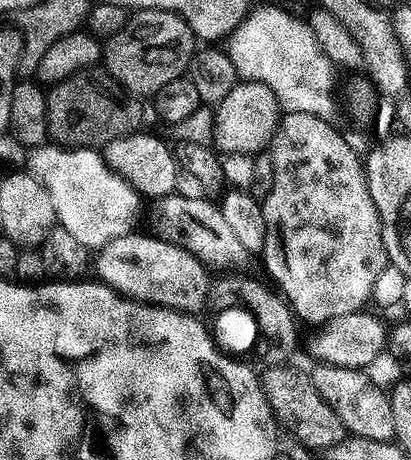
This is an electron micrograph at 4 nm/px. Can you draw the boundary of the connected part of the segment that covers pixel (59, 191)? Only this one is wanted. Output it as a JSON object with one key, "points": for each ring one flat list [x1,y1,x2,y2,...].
{"points":[[45,145,28,151,27,170,50,193,59,226,90,249,99,249,110,240,129,234,136,209,142,204,136,190,109,170,99,150,86,147]]}

